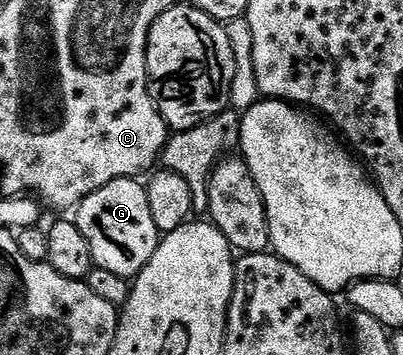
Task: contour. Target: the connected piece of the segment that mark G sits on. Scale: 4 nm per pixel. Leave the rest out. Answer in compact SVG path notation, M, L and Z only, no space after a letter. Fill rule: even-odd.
M134 178L113 180L108 182L108 186L100 186L100 190L88 194L76 209L76 223L88 242L94 267L112 274L127 278L137 276L144 266L148 266L152 254L156 254L158 249L160 233L156 222L152 222L146 184Z

